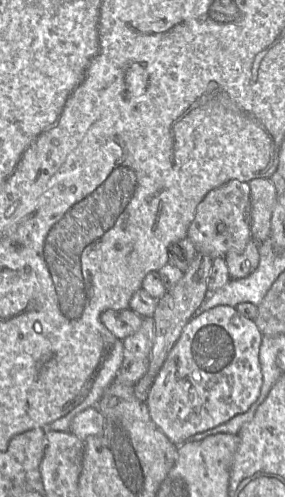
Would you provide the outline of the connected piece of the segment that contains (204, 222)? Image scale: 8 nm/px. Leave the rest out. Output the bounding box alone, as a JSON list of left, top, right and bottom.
[188,179,252,259]

